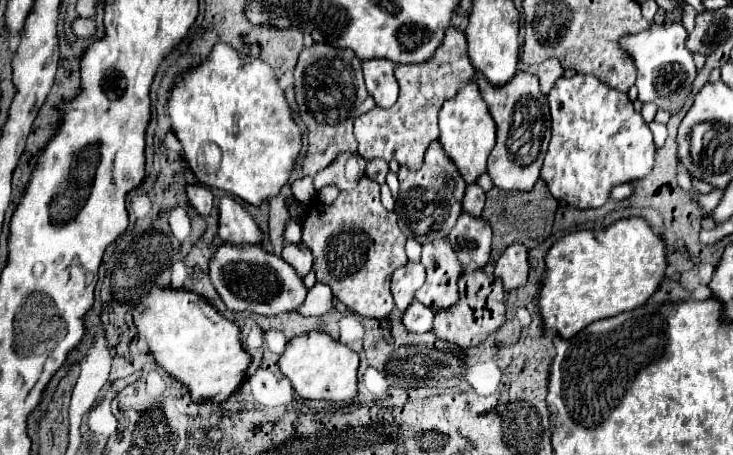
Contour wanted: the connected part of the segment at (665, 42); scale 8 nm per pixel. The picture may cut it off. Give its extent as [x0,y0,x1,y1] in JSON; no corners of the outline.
[620,23,696,115]

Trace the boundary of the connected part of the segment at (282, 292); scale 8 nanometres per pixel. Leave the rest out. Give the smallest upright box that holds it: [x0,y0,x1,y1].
[210,245,308,317]

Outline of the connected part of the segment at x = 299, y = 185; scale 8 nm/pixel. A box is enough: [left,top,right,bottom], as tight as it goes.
[292,177,316,205]

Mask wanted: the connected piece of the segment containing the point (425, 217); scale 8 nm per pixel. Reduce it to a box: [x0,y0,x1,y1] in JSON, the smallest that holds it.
[396,141,466,243]

